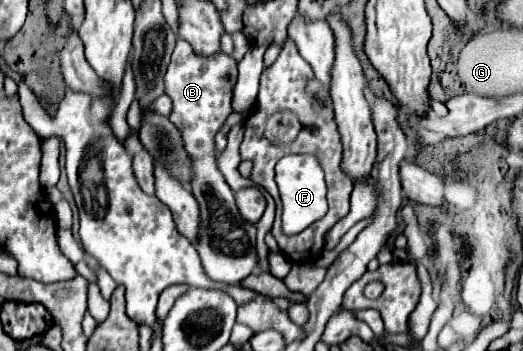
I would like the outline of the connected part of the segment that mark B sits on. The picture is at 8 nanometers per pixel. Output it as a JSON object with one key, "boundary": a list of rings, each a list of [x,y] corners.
{"boundary":[[[177,39],[177,47],[171,55],[171,63],[165,75],[165,95],[169,95],[173,109],[169,119],[177,125],[185,151],[191,161],[193,177],[189,181],[191,193],[199,203],[199,237],[195,249],[201,257],[205,275],[217,283],[235,285],[253,273],[257,263],[257,229],[253,223],[245,221],[237,209],[235,193],[227,185],[223,173],[217,165],[215,135],[227,123],[227,117],[233,113],[231,97],[237,81],[237,61],[225,53],[215,57],[195,55],[191,45],[183,39]]]}

